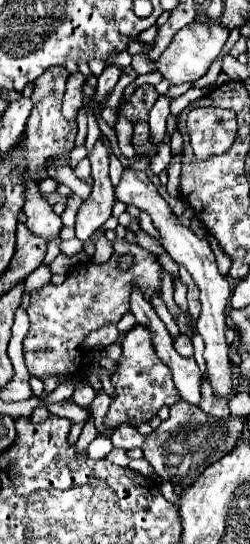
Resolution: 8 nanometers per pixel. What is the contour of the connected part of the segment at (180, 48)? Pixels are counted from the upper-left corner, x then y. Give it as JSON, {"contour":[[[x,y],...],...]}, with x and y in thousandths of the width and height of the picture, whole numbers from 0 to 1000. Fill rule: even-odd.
{"contour":[[[812,37],[812,40],[764,40],[756,48],[740,48],[740,55],[716,55],[684,81],[668,85],[668,92],[644,99],[644,107],[620,118],[592,110],[588,99],[604,92],[596,79],[576,79],[580,85],[564,99],[528,103],[524,123],[552,138],[588,136],[596,132],[636,132],[676,154],[740,154],[740,151],[780,151],[796,147],[844,121],[844,114],[876,103],[892,81],[916,70],[916,55],[900,48],[884,48],[876,40],[844,40],[844,37]]]}

